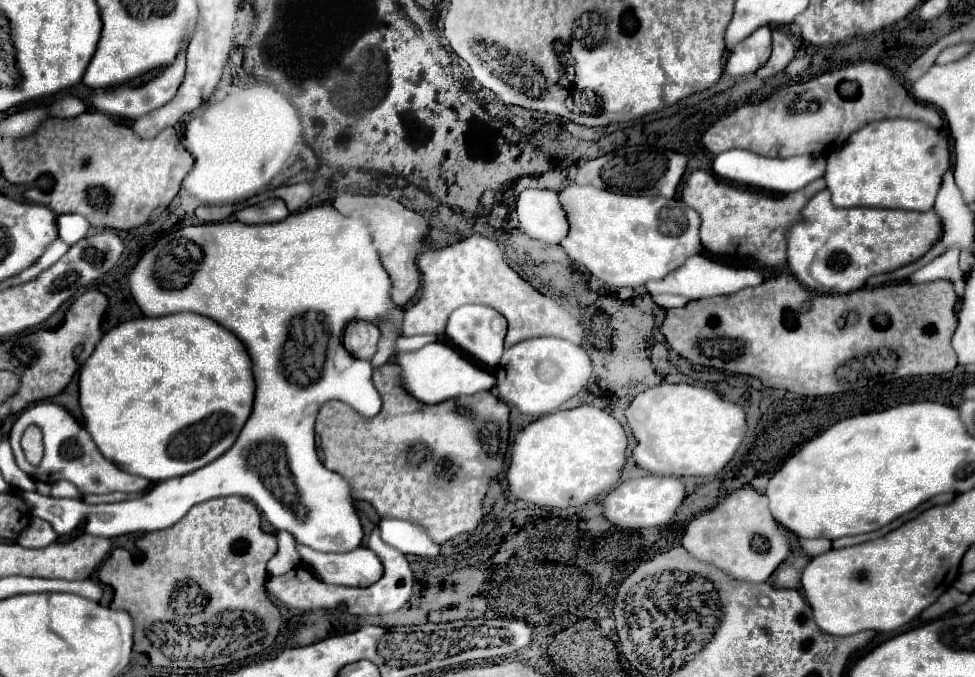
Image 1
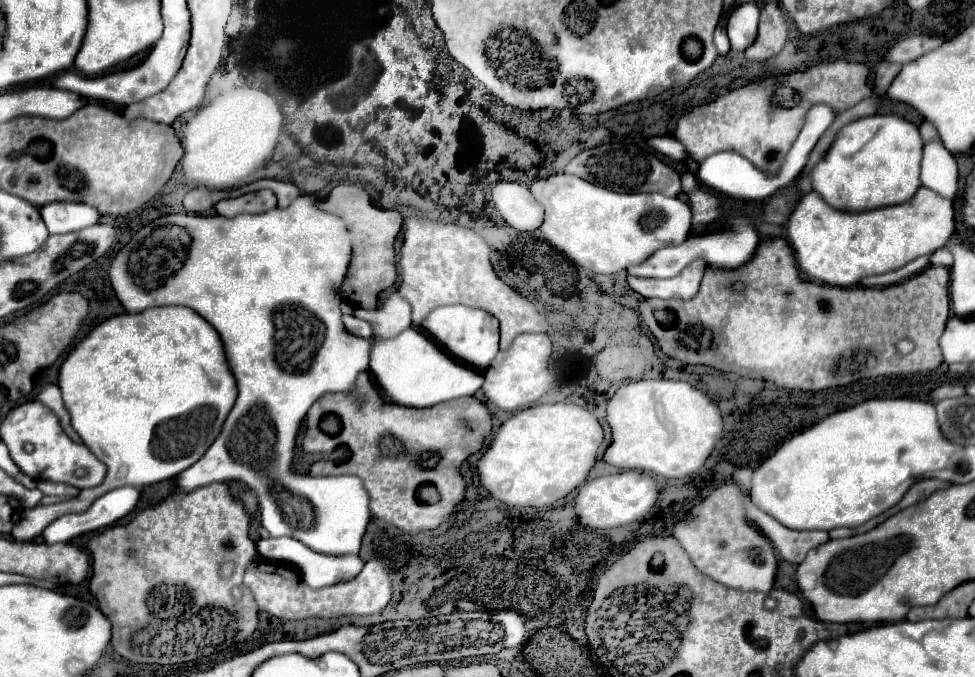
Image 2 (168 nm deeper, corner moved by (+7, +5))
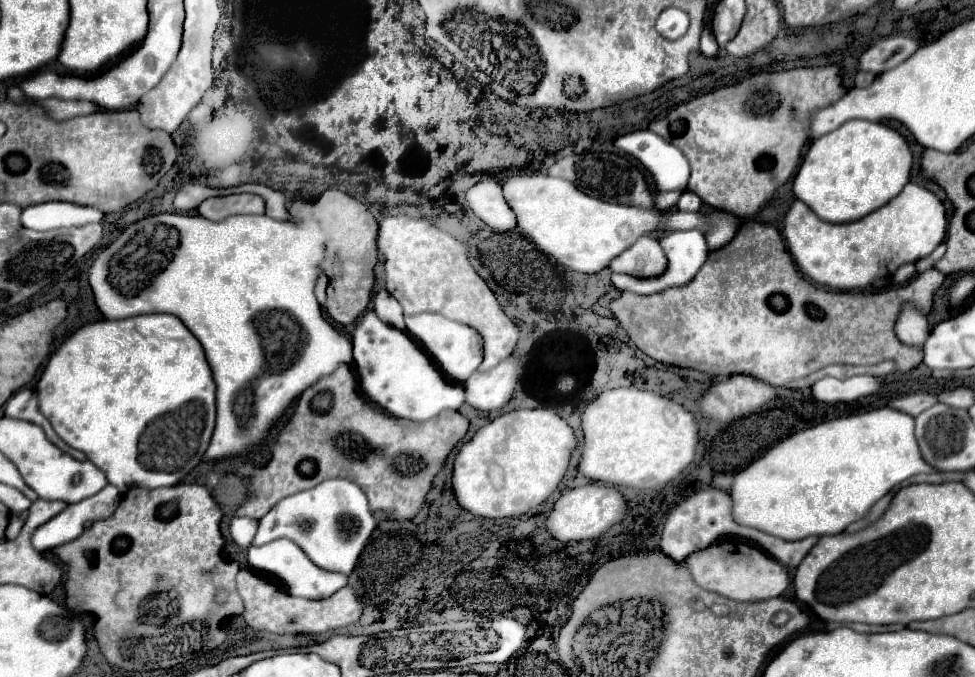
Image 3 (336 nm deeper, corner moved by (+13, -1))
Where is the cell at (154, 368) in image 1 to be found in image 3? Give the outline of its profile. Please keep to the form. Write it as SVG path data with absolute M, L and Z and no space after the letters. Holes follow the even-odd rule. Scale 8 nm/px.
M144 314L144 316L132 316L132 318L126 318L126 320L100 320L100 322L92 322L92 324L84 324L82 328L78 328L74 334L70 334L48 358L42 374L40 374L40 380L36 384L36 394L38 394L38 410L48 418L48 422L52 424L54 432L72 448L84 452L88 456L88 460L98 466L100 470L106 472L108 476L108 482L114 484L116 488L120 488L122 492L128 490L130 486L140 486L140 488L160 488L160 486L174 486L178 482L182 482L182 478L194 468L198 466L198 462L202 460L206 448L208 448L208 442L212 438L212 430L214 430L214 420L216 420L216 386L214 386L214 380L212 380L212 372L210 368L206 366L206 358L202 354L202 346L200 342L196 342L194 334L190 334L186 330L186 326L182 326L182 320L170 316L170 314ZM162 414L172 414L172 436L180 436L178 438L178 452L180 456L178 458L172 458L168 456L166 452L158 450L160 446L158 444L158 438L152 438L152 444L148 446L148 452L142 452L142 458L140 458L140 438L142 434L146 432L146 426L150 422L156 422Z

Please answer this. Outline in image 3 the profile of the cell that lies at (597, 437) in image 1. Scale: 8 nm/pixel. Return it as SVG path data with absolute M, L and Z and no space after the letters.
M550 408L514 410L496 416L456 452L452 490L460 508L480 518L508 518L542 504L560 484L576 436Z

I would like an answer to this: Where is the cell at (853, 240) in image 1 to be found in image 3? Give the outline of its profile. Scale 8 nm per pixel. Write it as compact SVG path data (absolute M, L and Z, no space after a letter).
M908 182L902 192L882 208L850 224L830 224L820 220L804 202L796 200L784 218L784 238L788 250L812 282L830 290L862 290L876 278L892 274L906 262L916 262L928 256L946 234L946 210L942 202L926 188Z

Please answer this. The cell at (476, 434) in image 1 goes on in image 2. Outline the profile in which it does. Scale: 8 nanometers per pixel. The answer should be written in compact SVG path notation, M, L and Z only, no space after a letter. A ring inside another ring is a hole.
M368 372L358 376L358 392L366 404L358 404L352 396L326 394L308 410L308 430L302 448L304 452L322 454L322 458L312 464L310 474L358 476L370 496L372 514L408 536L438 528L464 500L466 484L460 466L468 456L486 448L484 442L492 430L490 410L474 396L432 408L408 408L384 402ZM422 484L434 484L440 492L440 502L420 504L416 490Z

